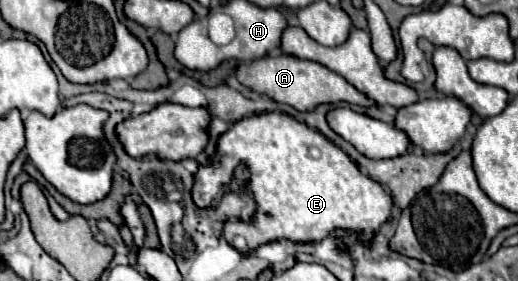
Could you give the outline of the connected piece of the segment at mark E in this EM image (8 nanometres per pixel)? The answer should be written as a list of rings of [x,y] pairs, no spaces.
[[[281,112],[243,118],[221,136],[219,152],[215,148],[209,162],[199,164],[199,172],[195,174],[195,204],[213,204],[221,186],[227,186],[231,180],[233,172],[229,164],[231,168],[245,164],[251,170],[251,190],[257,202],[257,210],[249,222],[233,220],[224,225],[224,238],[239,252],[251,252],[273,240],[315,242],[335,228],[373,234],[391,214],[393,200],[379,182],[361,174],[349,156],[321,132]]]

